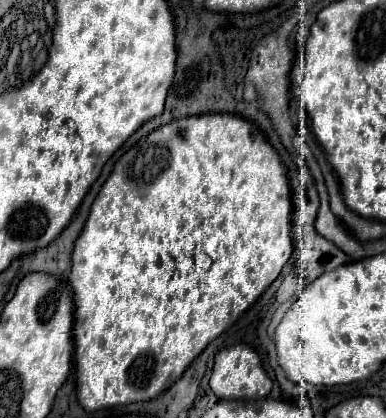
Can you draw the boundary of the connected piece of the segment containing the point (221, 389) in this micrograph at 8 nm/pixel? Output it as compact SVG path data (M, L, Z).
M234 345L216 355L210 389L220 399L258 399L270 393L272 381L252 349Z

